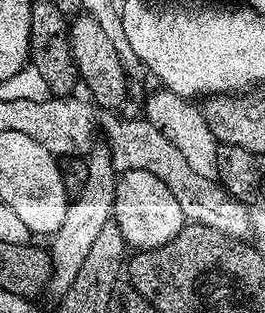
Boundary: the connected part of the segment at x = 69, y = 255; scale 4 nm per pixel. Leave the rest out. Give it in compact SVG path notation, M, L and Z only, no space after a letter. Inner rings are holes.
M99 148L92 149L89 157L87 158L87 167L89 168L89 177L85 180L85 188L81 192L81 196L77 196L68 205L67 212L65 214L65 224L61 224L61 228L56 232L56 234L50 235L49 242L49 253L51 256L51 280L49 283L50 293L55 293L55 296L62 296L65 292L69 292L69 288L73 284L73 280L77 280L77 272L81 272L81 264L85 264L85 259L89 256L89 251L93 249L93 243L97 240L97 235L101 233L101 228L105 228L105 224L109 224L113 220L113 215L115 213L115 184L117 181L117 171L115 169L115 160L110 149L104 148L104 150L99 150Z

